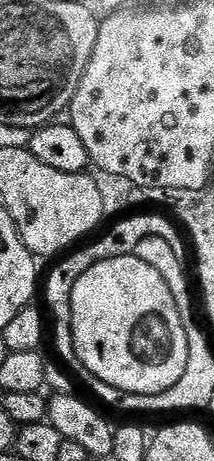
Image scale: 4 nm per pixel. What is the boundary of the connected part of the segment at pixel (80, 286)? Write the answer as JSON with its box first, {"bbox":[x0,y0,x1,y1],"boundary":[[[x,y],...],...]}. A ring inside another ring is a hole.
{"bbox":[71,255,187,394],"boundary":[[[137,255],[93,264],[71,293],[74,352],[83,365],[107,385],[127,394],[163,393],[187,369],[187,333],[175,309],[167,281]]]}

